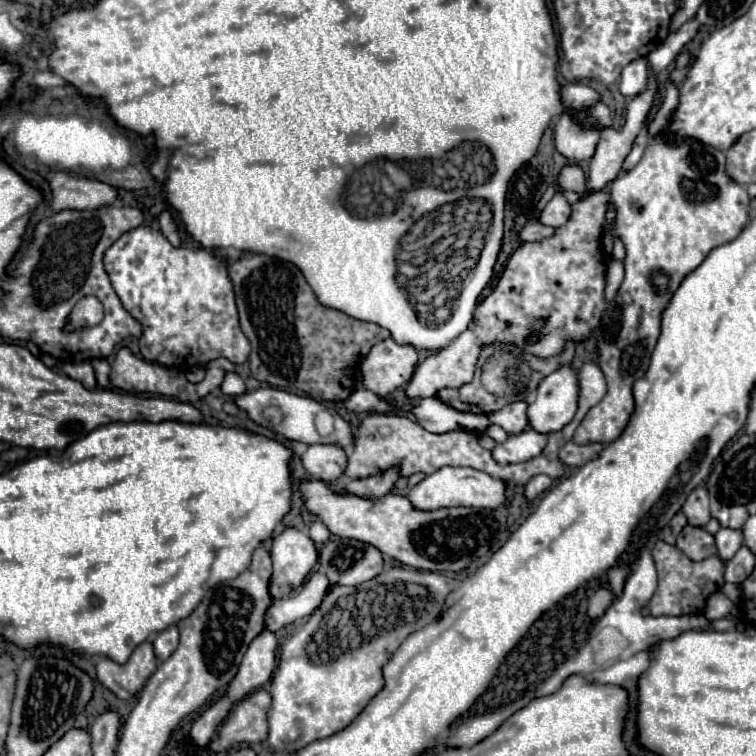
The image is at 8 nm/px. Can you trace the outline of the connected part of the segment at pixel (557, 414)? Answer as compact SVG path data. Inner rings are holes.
M563 366L549 374L537 388L537 398L529 404L527 416L531 428L541 434L561 430L577 412L579 382L571 366Z

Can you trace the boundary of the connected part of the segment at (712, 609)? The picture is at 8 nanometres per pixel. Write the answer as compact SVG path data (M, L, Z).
M715 592L705 606L705 616L709 620L719 620L731 614L731 600L723 592Z

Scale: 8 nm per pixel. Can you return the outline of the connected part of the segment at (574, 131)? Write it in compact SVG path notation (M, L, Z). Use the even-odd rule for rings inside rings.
M567 112L561 114L555 126L555 146L571 162L589 160L595 154L599 136L601 130L595 130L595 126L579 126Z

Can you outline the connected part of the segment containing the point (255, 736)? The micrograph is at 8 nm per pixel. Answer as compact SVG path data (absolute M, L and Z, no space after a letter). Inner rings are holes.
M265 688L255 690L231 710L221 724L219 734L211 740L213 752L223 752L233 744L255 744L267 740L267 710L271 706L271 694Z

